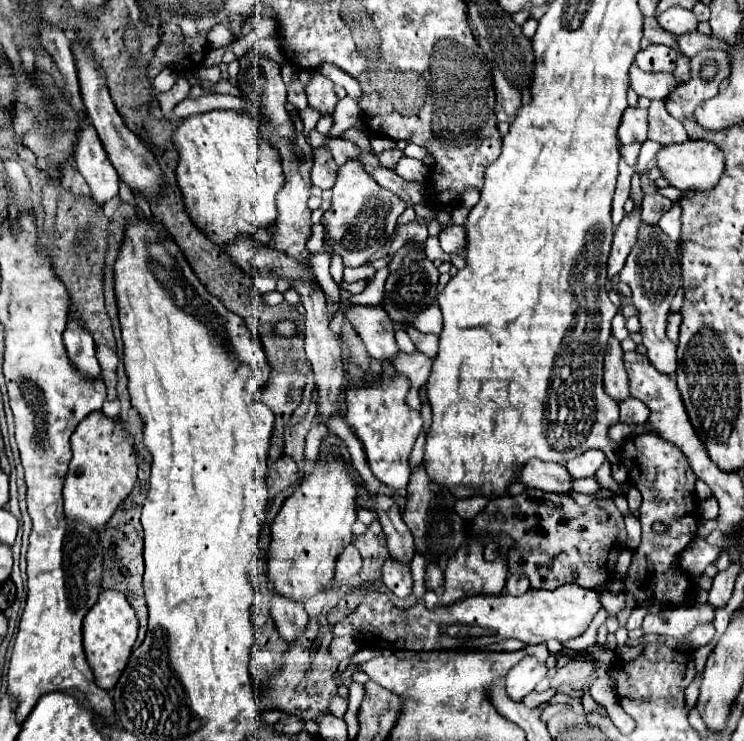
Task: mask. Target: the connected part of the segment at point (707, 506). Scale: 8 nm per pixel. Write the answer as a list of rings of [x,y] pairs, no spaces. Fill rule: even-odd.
[[[707,499],[701,503],[701,517],[703,519],[715,519],[717,511],[719,511],[719,505],[715,499]]]

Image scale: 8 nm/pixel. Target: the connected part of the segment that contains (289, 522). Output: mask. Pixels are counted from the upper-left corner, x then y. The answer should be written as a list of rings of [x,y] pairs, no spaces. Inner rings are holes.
[[[343,441],[333,443],[329,449],[321,449],[313,471],[307,479],[289,495],[271,523],[271,547],[269,547],[269,579],[273,587],[301,601],[327,589],[333,581],[335,561],[339,553],[351,543],[353,523],[357,519],[357,487],[347,473],[349,453]]]

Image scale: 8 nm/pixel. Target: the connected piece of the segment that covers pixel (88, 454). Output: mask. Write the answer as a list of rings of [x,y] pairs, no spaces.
[[[93,411],[71,435],[71,449],[73,459],[63,485],[65,515],[69,519],[81,519],[93,529],[103,529],[137,481],[137,451],[133,435],[125,429],[121,419],[109,419],[103,411]]]

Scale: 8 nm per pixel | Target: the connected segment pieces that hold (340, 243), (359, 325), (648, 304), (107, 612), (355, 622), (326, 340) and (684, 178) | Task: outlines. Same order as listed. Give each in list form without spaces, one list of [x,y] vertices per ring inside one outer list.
[[[361,157],[347,159],[339,171],[333,187],[333,205],[325,211],[327,221],[327,245],[343,257],[345,267],[365,265],[373,253],[383,247],[383,241],[393,235],[397,217],[407,209],[407,203],[395,197],[391,191],[377,185],[377,181],[365,171]]]
[[[341,301],[341,311],[359,331],[369,355],[377,359],[381,365],[393,365],[393,357],[399,347],[395,343],[395,323],[383,309],[367,307],[367,305],[351,305],[345,307]]]
[[[641,221],[637,243],[633,251],[627,257],[627,263],[623,271],[619,273],[619,279],[631,287],[633,305],[639,311],[641,321],[641,335],[643,345],[647,349],[647,357],[657,367],[657,371],[665,375],[675,375],[677,369],[677,355],[675,355],[675,343],[667,339],[665,327],[667,327],[667,315],[671,301],[681,287],[681,263],[677,257],[677,245],[661,231],[659,225],[647,225]]]
[[[107,589],[101,591],[97,605],[85,615],[83,619],[83,647],[87,661],[95,673],[95,683],[101,689],[113,689],[117,679],[121,677],[129,655],[133,651],[135,639],[137,639],[139,621],[135,617],[135,609],[129,605],[123,593]]]
[[[575,583],[561,585],[553,591],[531,589],[525,595],[473,595],[451,607],[427,609],[423,601],[411,609],[399,609],[391,605],[385,593],[367,593],[361,605],[343,619],[349,633],[363,645],[371,643],[383,649],[455,649],[455,647],[487,647],[503,639],[519,639],[527,645],[555,641],[567,641],[579,637],[601,609],[595,589],[585,589]]]
[[[293,283],[295,291],[299,291],[301,295],[301,303],[307,311],[305,315],[305,351],[307,351],[307,359],[311,363],[313,369],[313,377],[315,377],[315,385],[317,385],[317,411],[323,419],[327,419],[331,413],[339,413],[339,389],[343,385],[343,367],[341,367],[341,341],[339,337],[331,331],[329,327],[329,317],[327,317],[327,307],[325,307],[325,295],[321,291],[313,291],[313,287],[309,287],[309,283]]]
[[[683,141],[683,143],[669,143],[663,145],[657,155],[657,167],[661,171],[661,175],[677,189],[687,191],[687,189],[695,189],[695,191],[709,191],[717,185],[725,161],[723,161],[723,153],[719,147],[715,147],[713,143],[707,141]]]

